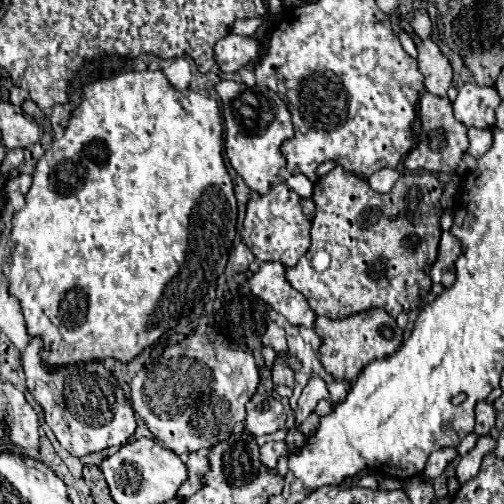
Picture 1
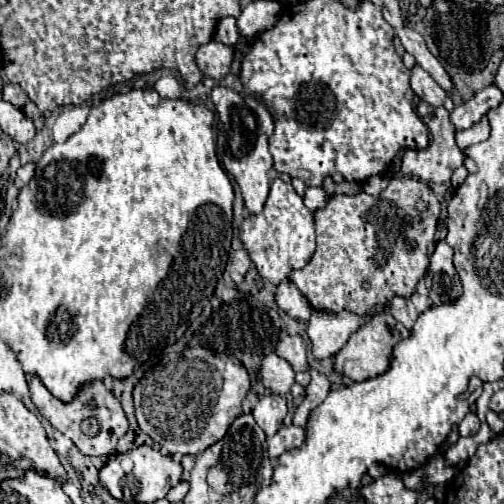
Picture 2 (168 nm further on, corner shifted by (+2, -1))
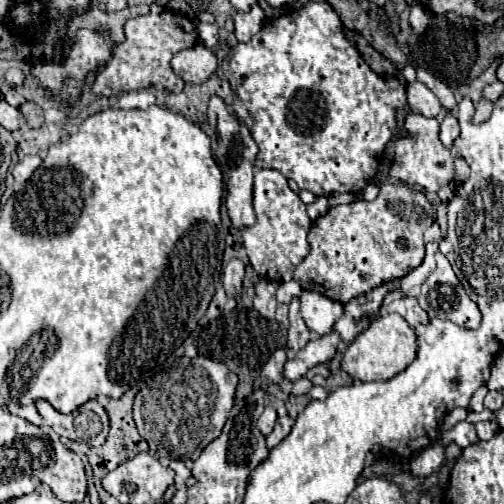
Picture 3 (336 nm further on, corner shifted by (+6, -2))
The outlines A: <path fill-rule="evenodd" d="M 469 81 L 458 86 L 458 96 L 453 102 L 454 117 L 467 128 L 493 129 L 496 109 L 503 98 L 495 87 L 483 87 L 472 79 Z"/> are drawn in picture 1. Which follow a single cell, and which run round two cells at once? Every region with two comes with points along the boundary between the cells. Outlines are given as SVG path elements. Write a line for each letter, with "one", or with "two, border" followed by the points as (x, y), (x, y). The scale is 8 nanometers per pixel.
A: one

